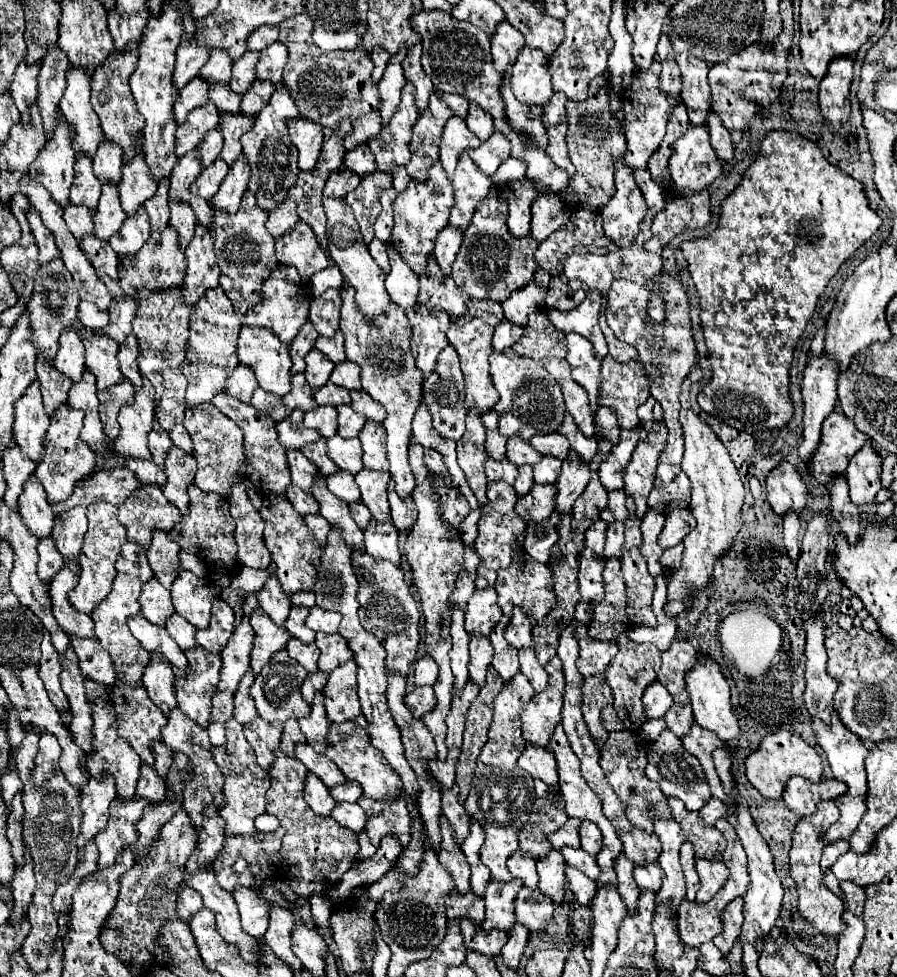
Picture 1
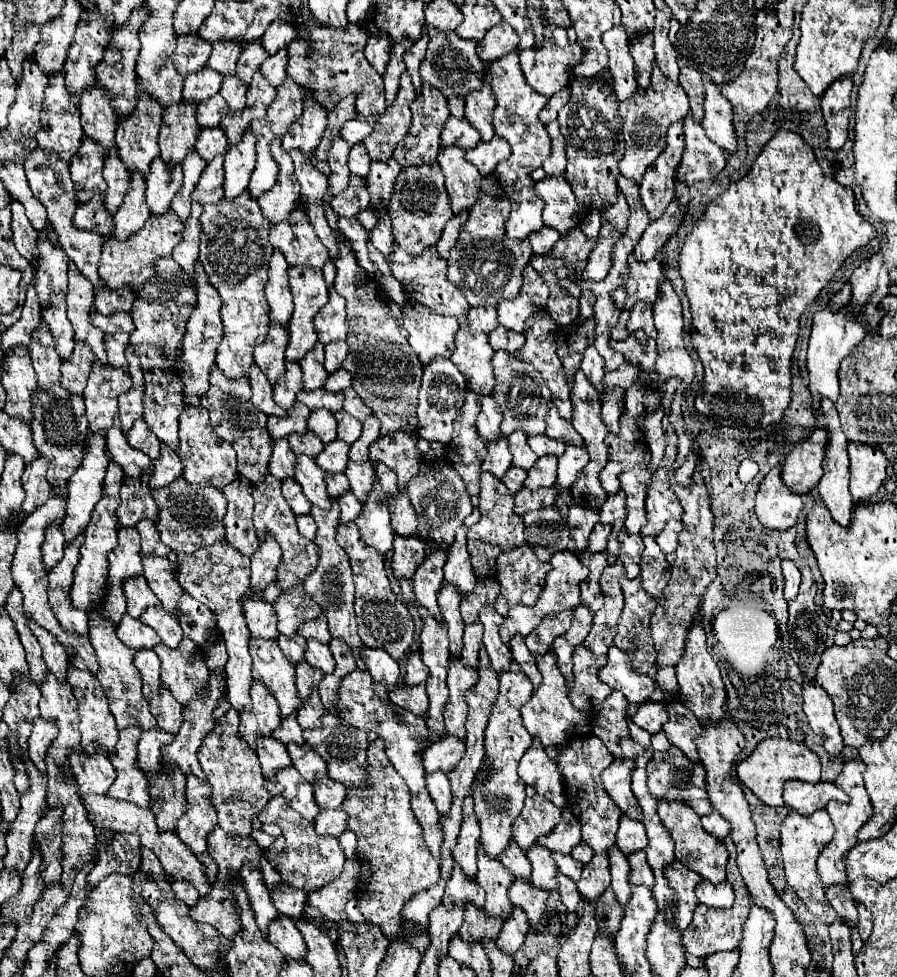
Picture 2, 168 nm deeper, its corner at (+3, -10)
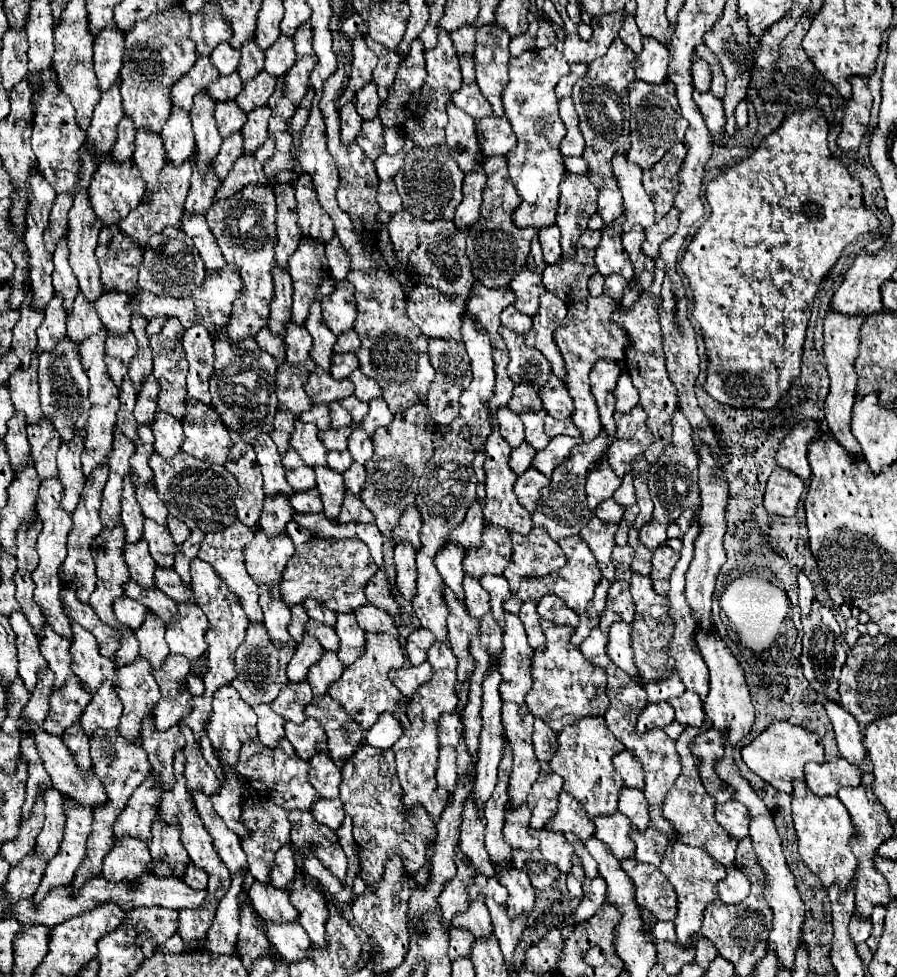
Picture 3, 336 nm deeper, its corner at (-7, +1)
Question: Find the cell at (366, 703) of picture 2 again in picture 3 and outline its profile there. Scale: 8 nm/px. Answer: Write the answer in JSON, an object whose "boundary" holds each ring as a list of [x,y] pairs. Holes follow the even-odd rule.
{"boundary":[[[365,633],[367,637],[367,645],[365,645],[365,653],[349,667],[345,667],[341,679],[337,679],[331,687],[329,687],[329,695],[339,701],[345,711],[349,715],[353,715],[365,729],[369,729],[377,717],[385,711],[389,711],[391,715],[395,715],[395,719],[401,723],[401,729],[409,729],[411,721],[407,717],[407,705],[409,701],[405,699],[405,695],[401,695],[401,691],[389,681],[389,671],[391,669],[401,669],[405,663],[405,655],[399,647],[399,641],[387,633]]]}

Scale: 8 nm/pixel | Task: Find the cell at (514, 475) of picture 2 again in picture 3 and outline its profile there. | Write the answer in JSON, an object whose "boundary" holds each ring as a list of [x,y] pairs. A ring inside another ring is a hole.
{"boundary":[[[521,443],[517,449],[511,451],[509,465],[511,465],[511,469],[513,469],[517,475],[523,475],[523,473],[531,467],[533,457],[535,457],[535,449],[531,449],[529,443]]]}

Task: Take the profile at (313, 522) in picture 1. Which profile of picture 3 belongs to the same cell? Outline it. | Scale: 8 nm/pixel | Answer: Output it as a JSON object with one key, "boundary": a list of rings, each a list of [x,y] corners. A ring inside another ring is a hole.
{"boundary":[[[317,489],[295,493],[289,501],[297,513],[321,513],[323,511],[323,503],[319,501]]]}

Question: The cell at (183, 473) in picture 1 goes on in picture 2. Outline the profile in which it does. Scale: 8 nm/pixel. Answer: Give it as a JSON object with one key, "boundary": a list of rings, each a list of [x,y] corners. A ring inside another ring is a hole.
{"boundary":[[[161,444],[161,456],[157,460],[151,460],[151,464],[153,464],[153,468],[149,470],[151,488],[161,488],[169,484],[169,480],[175,480],[177,476],[181,476],[183,472],[183,464],[179,456],[167,444]]]}

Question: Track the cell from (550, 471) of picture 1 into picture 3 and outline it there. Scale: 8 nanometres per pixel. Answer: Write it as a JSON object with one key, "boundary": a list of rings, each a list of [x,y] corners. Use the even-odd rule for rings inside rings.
{"boundary":[[[559,435],[559,437],[553,437],[549,441],[549,445],[541,451],[537,451],[535,459],[533,459],[533,467],[539,469],[545,477],[551,477],[551,473],[563,465],[563,461],[567,461],[567,457],[571,455],[571,449],[577,441],[567,437],[567,435]]]}

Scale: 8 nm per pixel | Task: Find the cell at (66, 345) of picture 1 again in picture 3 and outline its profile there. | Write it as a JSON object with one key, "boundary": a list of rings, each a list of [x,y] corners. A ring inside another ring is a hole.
{"boundary":[[[59,241],[55,253],[53,253],[53,263],[55,263],[55,271],[53,271],[53,287],[55,293],[59,293],[63,297],[63,309],[69,313],[71,305],[75,301],[75,295],[79,293],[75,275],[71,273],[69,261],[67,261],[67,241]]]}

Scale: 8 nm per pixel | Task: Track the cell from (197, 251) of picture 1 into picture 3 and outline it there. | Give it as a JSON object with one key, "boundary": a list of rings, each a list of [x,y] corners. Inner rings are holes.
{"boundary":[[[193,165],[193,177],[191,177],[191,189],[189,195],[185,199],[185,211],[187,213],[207,213],[207,209],[211,207],[213,199],[215,199],[215,191],[221,183],[217,181],[213,169],[209,169],[209,173],[205,177],[201,177]]]}

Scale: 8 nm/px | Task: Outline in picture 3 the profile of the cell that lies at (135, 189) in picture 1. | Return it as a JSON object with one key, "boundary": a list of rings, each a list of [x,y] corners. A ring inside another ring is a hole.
{"boundary":[[[175,5],[167,11],[153,13],[147,21],[137,23],[127,35],[125,35],[125,65],[121,69],[121,97],[123,97],[123,115],[131,117],[135,121],[135,129],[151,129],[153,133],[159,133],[171,115],[171,85],[179,77],[183,77],[193,63],[197,61],[195,55],[195,43],[189,37],[189,15],[181,9],[181,5]]]}

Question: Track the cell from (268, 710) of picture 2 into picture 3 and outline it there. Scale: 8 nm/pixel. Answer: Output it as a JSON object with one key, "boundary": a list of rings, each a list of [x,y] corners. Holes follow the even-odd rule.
{"boundary":[[[263,623],[249,625],[243,645],[235,651],[235,663],[239,667],[239,675],[237,675],[237,679],[231,685],[239,691],[243,701],[249,703],[251,707],[261,705],[261,703],[271,705],[275,701],[275,697],[279,695],[279,691],[283,689],[283,685],[287,685],[287,681],[289,681],[287,673],[285,673],[285,667],[291,661],[291,657],[293,657],[291,649],[279,651],[279,649],[275,649],[271,645]]]}

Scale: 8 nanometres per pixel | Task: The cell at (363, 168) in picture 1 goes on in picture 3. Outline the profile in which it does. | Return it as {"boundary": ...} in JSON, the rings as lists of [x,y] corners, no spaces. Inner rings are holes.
{"boundary":[[[371,119],[371,121],[363,121],[363,131],[357,135],[357,145],[365,151],[365,155],[375,161],[381,153],[383,153],[383,125],[381,119]]]}

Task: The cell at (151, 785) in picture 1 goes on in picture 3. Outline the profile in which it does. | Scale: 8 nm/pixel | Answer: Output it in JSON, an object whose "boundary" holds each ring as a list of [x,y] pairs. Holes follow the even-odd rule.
{"boundary":[[[183,687],[181,695],[177,699],[161,697],[159,703],[155,705],[155,713],[153,713],[157,731],[167,731],[167,729],[179,725],[179,721],[189,713],[189,699],[191,699],[191,693],[187,687]]]}

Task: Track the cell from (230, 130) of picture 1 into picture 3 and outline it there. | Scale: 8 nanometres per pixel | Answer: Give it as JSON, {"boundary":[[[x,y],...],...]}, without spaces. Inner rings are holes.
{"boundary":[[[261,71],[255,79],[243,85],[243,91],[235,97],[235,103],[243,109],[243,113],[251,113],[255,107],[267,105],[271,93],[275,93],[275,85],[277,81],[269,73]]]}

